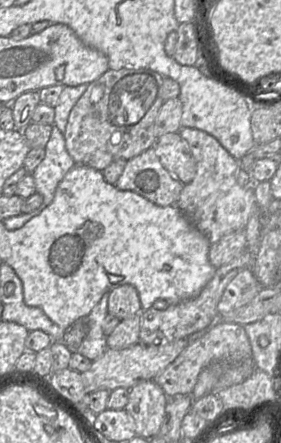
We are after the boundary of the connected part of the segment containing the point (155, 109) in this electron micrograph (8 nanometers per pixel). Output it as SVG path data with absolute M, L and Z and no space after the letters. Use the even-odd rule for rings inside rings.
M109 69L90 83L70 111L63 133L67 152L75 163L103 171L116 160L130 160L152 148L157 140L154 134L155 120L164 103L163 78L162 75L148 69Z

